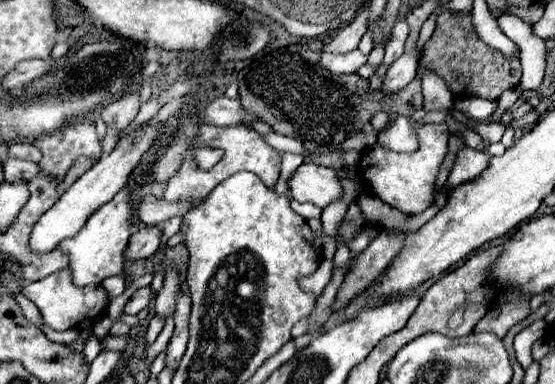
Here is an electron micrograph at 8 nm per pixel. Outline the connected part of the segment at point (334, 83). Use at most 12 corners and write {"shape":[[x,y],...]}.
{"shape":[[302,43],[238,73],[240,101],[310,153],[332,153],[378,111],[422,109],[398,93],[332,75]]}

